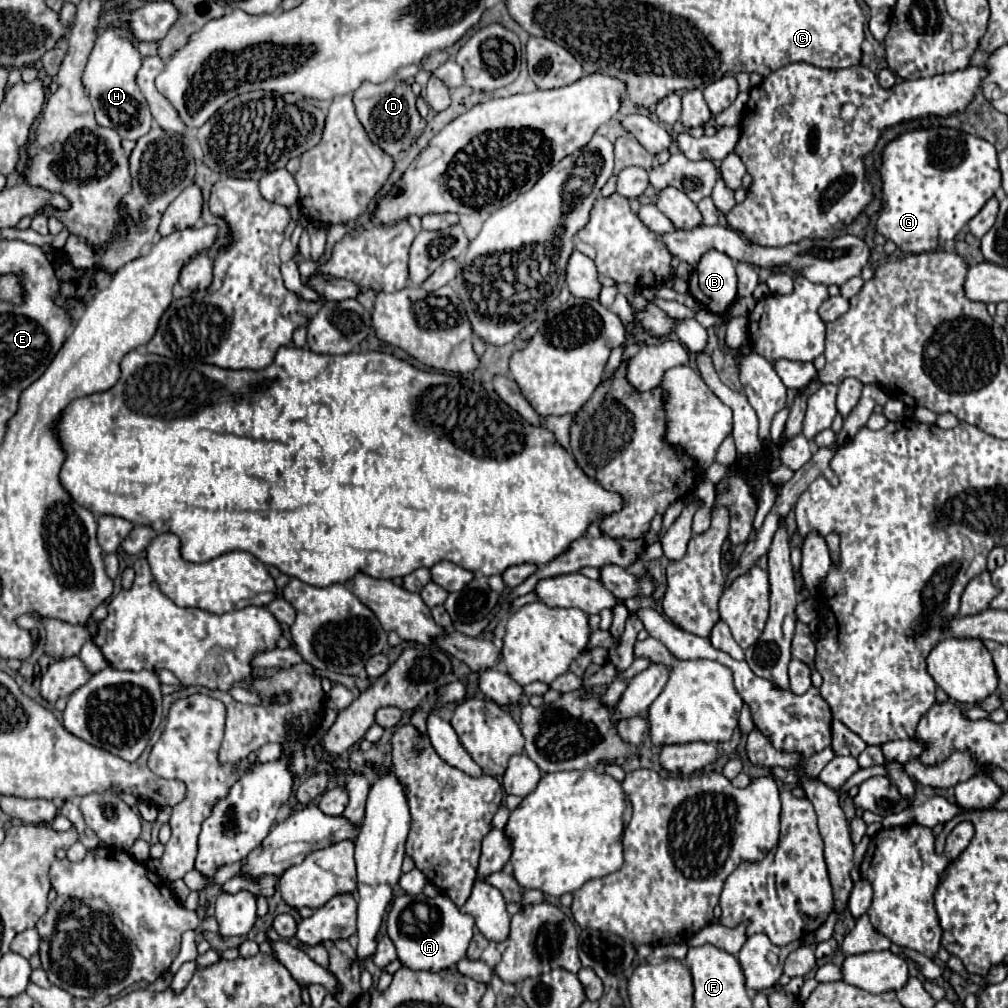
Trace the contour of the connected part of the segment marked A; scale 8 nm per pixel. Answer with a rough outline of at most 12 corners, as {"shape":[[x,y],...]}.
{"shape":[[401,895],[387,935],[409,969],[465,957],[475,921],[447,895]]}

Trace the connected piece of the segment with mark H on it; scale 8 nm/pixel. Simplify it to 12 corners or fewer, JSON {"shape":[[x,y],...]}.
{"shape":[[103,29],[83,83],[95,119],[123,139],[151,129],[135,85],[141,53],[125,29]]}

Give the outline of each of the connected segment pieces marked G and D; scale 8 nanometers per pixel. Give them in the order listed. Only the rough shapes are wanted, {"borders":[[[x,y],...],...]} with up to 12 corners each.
{"borders":[[[943,125],[881,151],[875,229],[935,251],[1001,187],[995,147]],[[365,81],[353,93],[369,139],[397,159],[427,119],[411,87]]]}

